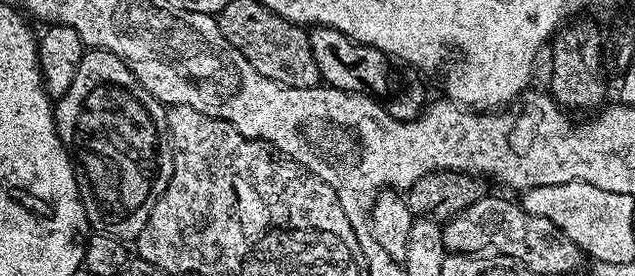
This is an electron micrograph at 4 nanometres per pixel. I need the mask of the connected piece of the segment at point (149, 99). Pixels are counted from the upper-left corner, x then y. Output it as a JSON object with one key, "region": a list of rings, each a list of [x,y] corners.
{"region":[[[84,50],[81,65],[69,93],[54,104],[55,132],[63,143],[71,164],[75,166],[75,180],[85,209],[87,226],[92,232],[117,237],[124,241],[138,239],[141,229],[153,213],[160,189],[167,186],[173,173],[171,136],[167,134],[167,107],[137,81],[137,77],[112,51]]]}

